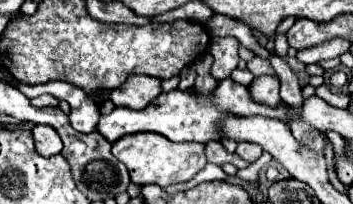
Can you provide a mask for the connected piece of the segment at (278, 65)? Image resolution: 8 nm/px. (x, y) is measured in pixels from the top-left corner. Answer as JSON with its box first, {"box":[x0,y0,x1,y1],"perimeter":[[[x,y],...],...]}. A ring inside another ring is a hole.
{"box":[268,55,302,107],"perimeter":[[[270,55],[268,57],[272,69],[276,71],[278,79],[280,79],[280,97],[284,103],[292,105],[292,107],[298,107],[302,105],[302,95],[300,95],[300,85],[298,85],[298,79],[296,75],[292,73],[292,69],[288,67],[288,63],[282,59],[282,57],[276,57],[276,55]]]}

